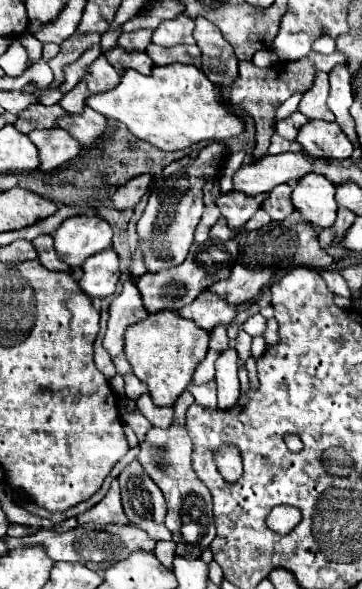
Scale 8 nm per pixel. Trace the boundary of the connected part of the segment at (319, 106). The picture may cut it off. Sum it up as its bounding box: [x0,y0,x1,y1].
[299,73,333,121]

